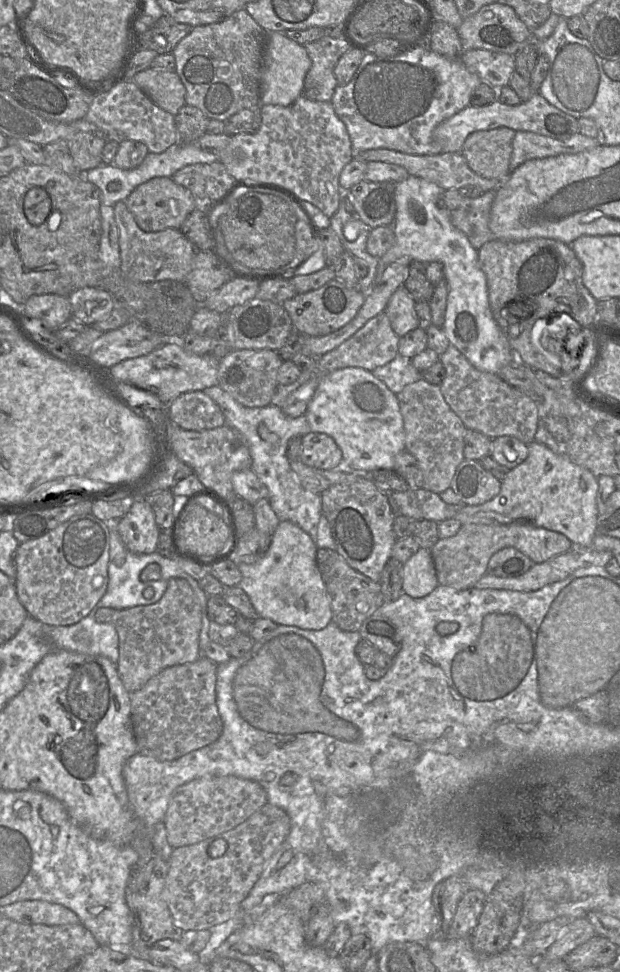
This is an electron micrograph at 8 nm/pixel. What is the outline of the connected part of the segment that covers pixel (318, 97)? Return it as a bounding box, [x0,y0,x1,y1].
[303,35,353,101]

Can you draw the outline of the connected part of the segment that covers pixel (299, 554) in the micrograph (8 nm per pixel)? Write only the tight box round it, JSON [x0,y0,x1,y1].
[238,521,332,631]

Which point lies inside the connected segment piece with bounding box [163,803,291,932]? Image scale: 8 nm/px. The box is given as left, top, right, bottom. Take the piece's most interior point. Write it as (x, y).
(206, 882)

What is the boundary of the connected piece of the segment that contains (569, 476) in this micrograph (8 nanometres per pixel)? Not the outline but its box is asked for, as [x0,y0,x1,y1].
[453,444,597,548]

